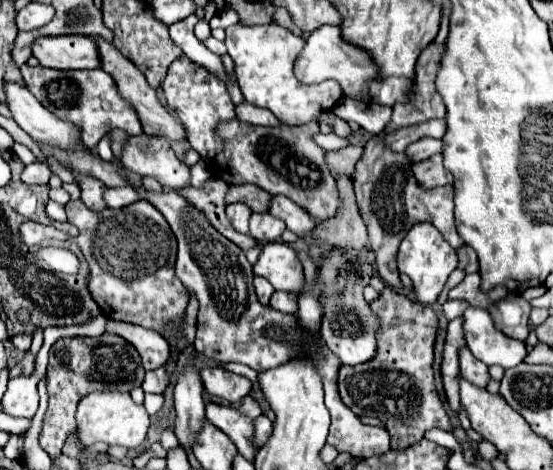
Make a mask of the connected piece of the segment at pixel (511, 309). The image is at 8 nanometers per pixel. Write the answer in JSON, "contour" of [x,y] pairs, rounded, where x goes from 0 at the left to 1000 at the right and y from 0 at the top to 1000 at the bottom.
{"contour":[[[913,632],[886,653],[884,666],[895,691],[928,721],[949,726],[957,713],[957,662],[960,649],[942,632]]]}

